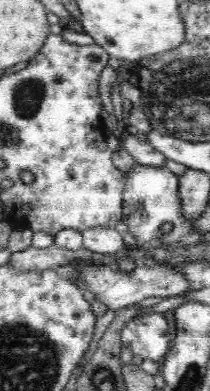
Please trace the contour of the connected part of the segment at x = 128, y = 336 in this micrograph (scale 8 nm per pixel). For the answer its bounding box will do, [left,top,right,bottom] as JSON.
[120,313,171,361]

